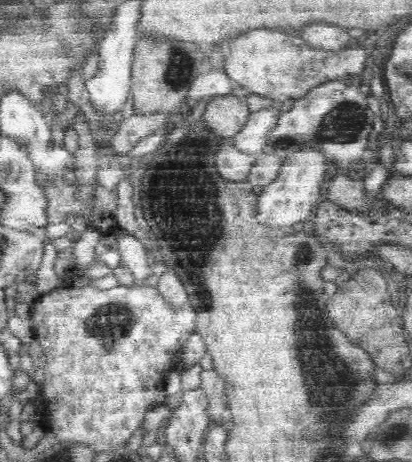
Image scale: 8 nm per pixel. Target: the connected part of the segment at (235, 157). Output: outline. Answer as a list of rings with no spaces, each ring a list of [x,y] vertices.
[[[228,146],[221,150],[216,157],[219,173],[228,180],[247,182],[252,167],[258,162],[261,153],[245,153],[240,149]]]

